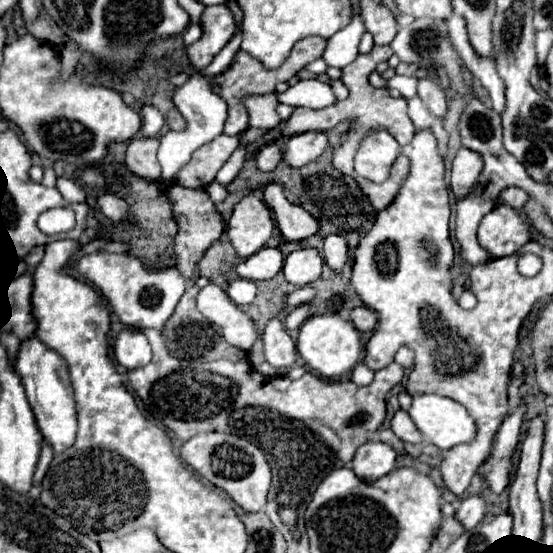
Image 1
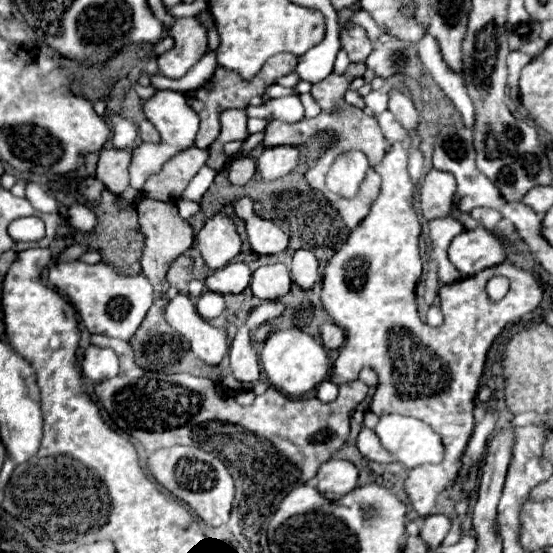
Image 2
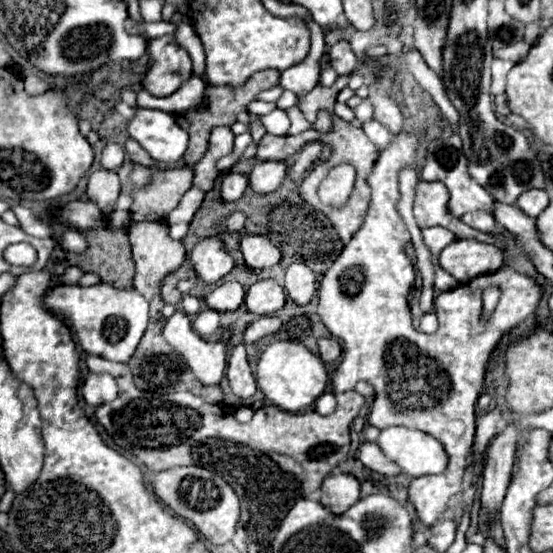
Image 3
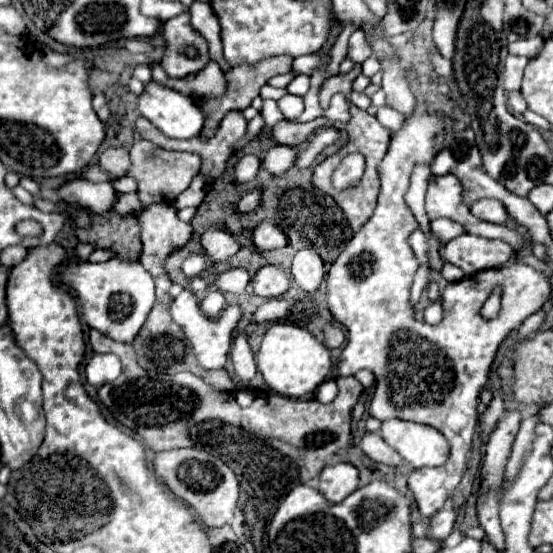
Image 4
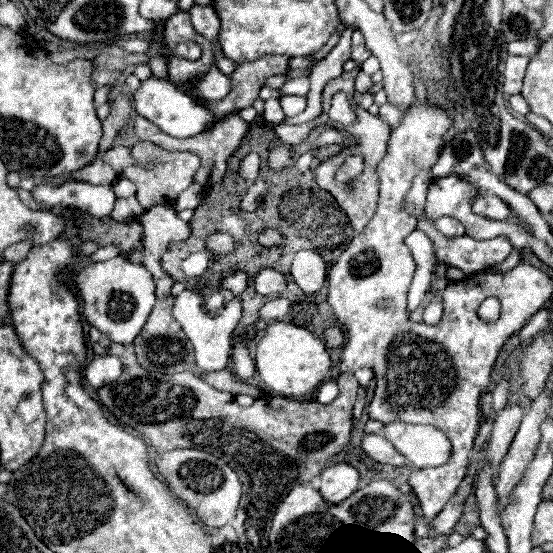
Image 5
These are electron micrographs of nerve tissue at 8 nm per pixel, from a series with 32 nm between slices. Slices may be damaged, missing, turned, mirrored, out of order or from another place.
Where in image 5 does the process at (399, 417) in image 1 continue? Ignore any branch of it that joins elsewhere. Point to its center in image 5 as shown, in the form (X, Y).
(378, 448)

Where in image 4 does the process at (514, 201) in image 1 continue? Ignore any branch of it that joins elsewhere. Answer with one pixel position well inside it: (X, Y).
(490, 211)

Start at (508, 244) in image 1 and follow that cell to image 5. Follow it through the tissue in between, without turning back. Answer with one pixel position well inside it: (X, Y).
(457, 252)

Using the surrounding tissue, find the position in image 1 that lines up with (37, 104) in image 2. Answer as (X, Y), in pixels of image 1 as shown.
(65, 95)

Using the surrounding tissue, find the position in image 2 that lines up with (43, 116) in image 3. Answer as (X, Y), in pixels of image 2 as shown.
(57, 91)

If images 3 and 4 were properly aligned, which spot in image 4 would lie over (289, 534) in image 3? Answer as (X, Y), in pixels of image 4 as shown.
(285, 519)

